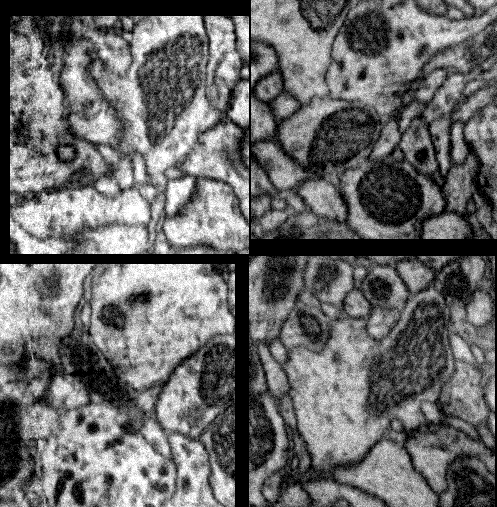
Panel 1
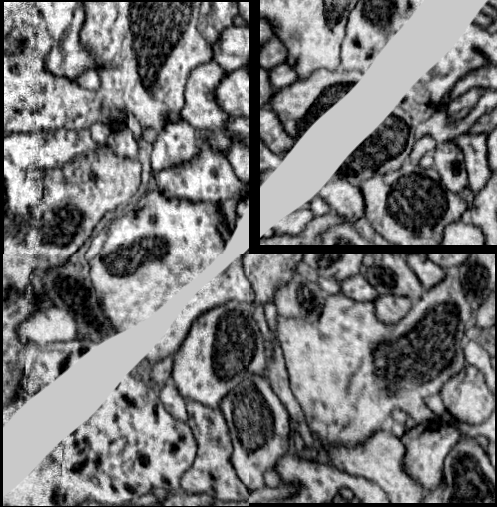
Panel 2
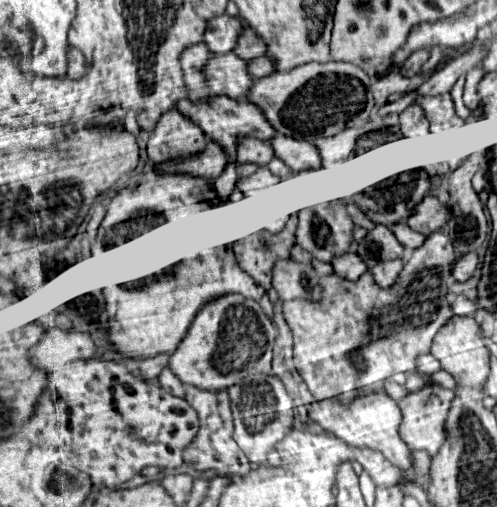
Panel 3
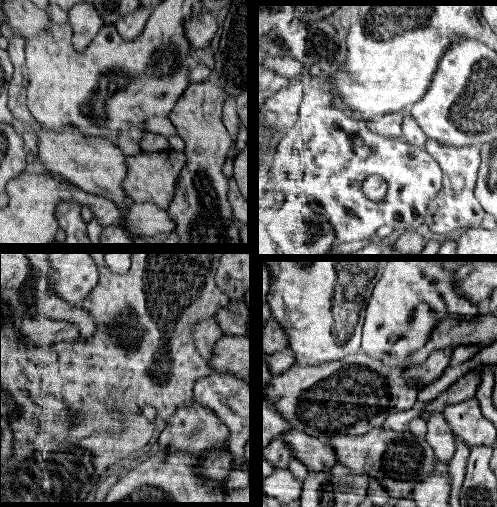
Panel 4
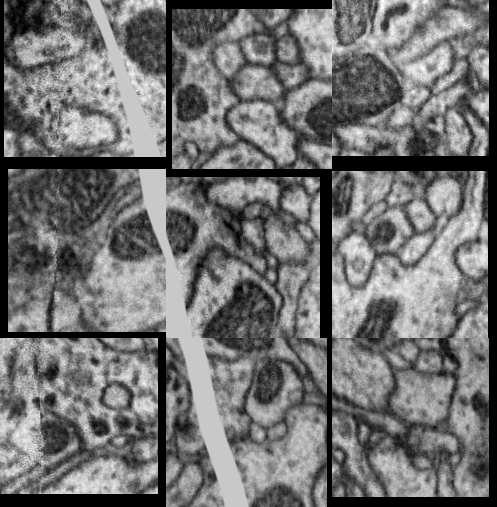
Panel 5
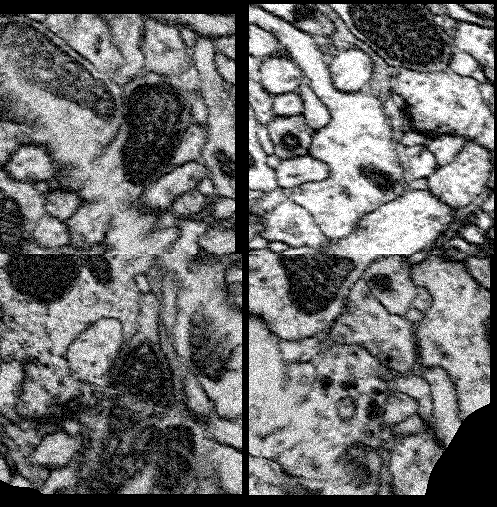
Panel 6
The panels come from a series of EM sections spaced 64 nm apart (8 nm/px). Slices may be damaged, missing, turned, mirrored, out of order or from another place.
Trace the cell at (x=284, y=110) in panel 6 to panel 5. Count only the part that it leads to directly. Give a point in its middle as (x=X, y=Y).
(x=420, y=215)

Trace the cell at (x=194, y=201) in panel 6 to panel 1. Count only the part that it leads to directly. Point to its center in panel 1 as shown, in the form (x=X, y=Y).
(x=217, y=155)

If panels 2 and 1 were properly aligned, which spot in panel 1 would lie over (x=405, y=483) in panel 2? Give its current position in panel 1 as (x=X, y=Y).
(x=405, y=488)

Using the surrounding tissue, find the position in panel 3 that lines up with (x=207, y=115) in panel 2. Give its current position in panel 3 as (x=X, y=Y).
(x=204, y=97)

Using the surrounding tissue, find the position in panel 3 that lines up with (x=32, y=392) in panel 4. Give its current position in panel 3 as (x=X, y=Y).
(x=19, y=127)

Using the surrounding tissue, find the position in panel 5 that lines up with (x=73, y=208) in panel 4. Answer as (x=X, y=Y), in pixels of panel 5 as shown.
(x=350, y=429)

